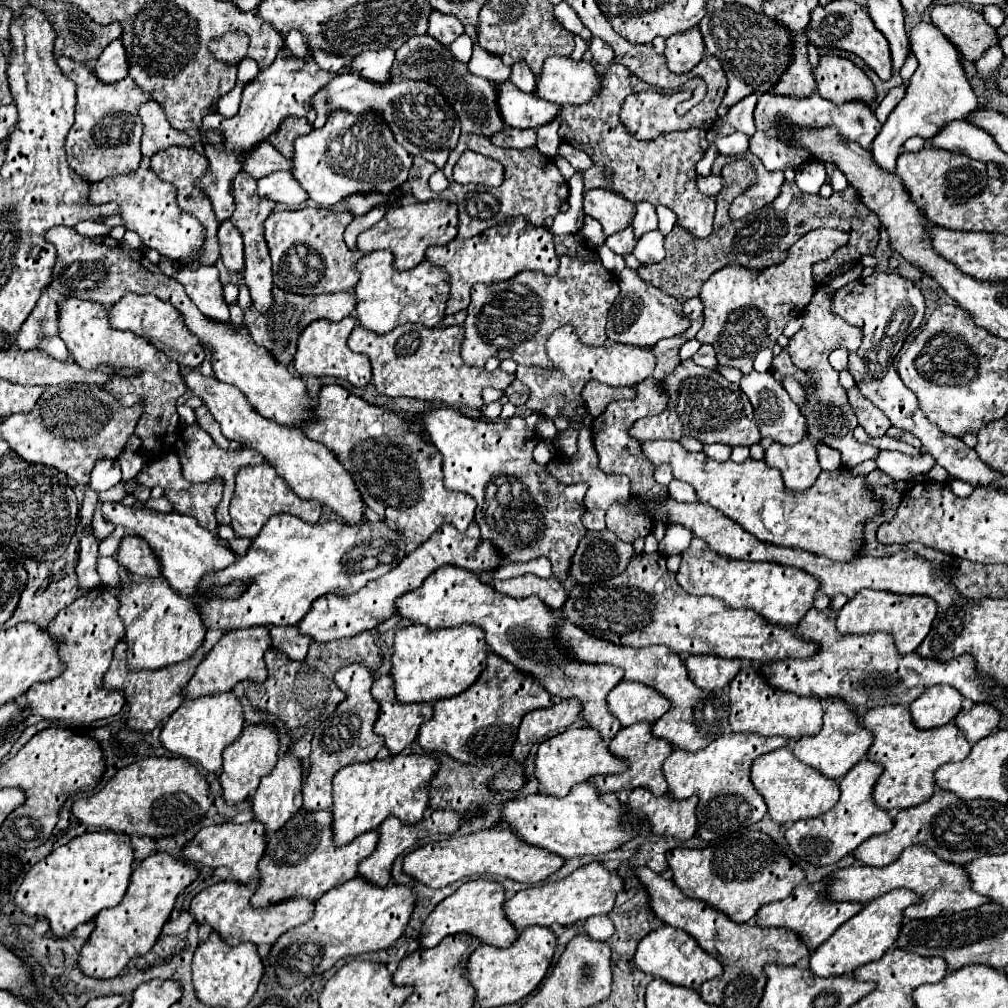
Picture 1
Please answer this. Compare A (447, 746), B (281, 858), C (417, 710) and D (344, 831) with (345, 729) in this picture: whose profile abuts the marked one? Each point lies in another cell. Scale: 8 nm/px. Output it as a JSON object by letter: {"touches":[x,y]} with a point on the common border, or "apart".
{"A":"apart","B":{"touches":[314,811]},"C":{"touches":[377,714]},"D":{"touches":[339,770]}}

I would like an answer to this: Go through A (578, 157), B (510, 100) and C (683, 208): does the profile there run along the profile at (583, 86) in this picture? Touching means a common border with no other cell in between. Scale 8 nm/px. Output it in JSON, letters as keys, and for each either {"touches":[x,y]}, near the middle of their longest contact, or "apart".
{"A":"apart","B":{"touches":[547,100]},"C":{"touches":[587,100]}}

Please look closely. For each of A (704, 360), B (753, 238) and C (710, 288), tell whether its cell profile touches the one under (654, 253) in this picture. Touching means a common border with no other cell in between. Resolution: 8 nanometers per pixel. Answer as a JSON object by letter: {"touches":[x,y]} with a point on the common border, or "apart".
{"A":"apart","B":{"touches":[664,255]},"C":"apart"}

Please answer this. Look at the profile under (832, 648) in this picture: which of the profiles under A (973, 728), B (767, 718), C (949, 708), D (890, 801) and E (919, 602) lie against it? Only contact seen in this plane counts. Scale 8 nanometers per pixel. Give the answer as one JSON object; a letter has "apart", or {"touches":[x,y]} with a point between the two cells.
{"A":{"touches":[983,701]},"B":{"touches":[782,689]},"C":{"touches":[938,684]},"D":{"touches":[874,707]},"E":{"touches":[872,632]}}

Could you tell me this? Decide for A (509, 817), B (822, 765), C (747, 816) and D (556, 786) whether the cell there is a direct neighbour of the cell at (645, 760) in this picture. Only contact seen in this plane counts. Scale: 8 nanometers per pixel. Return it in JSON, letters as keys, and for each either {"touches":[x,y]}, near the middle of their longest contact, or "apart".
{"A":{"touches":[598,791]},"B":"apart","C":{"touches":[663,774]},"D":{"touches":[617,759]}}

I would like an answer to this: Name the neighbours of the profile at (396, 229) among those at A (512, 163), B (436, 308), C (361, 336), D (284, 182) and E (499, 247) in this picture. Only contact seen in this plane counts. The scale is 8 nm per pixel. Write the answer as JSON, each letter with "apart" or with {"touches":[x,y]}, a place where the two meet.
{"A":{"touches":[442,200]},"B":{"touches":[393,258]},"C":"apart","D":"apart","E":{"touches":[437,245]}}

